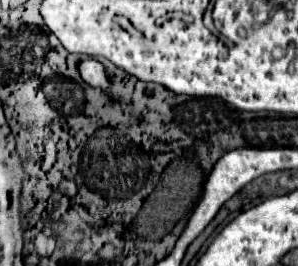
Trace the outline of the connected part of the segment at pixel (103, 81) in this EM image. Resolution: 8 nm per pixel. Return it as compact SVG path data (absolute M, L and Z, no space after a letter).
M83 60L79 64L79 72L81 72L81 78L93 86L93 88L101 88L105 94L109 94L109 88L111 88L111 80L109 80L109 74L105 70L105 66L97 60Z

